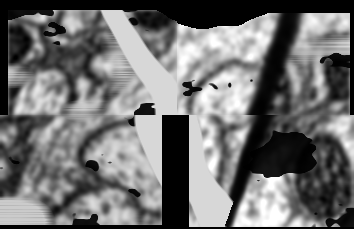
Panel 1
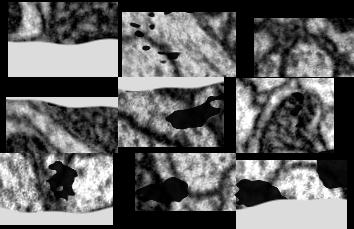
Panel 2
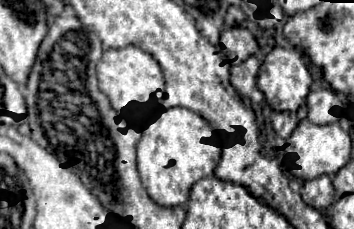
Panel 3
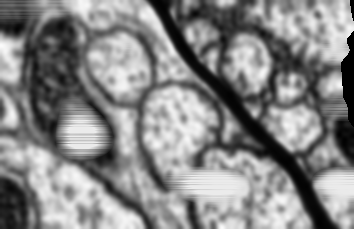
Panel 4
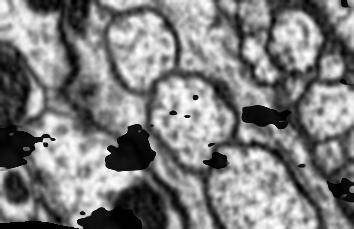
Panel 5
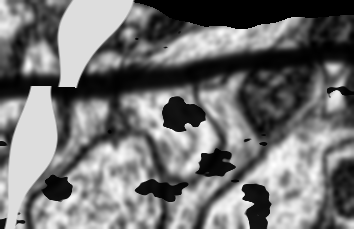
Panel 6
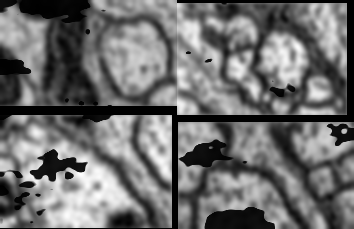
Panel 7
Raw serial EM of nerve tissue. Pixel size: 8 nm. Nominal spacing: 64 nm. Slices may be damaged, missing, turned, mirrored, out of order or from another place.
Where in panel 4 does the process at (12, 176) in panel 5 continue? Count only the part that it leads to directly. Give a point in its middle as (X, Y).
(3, 204)

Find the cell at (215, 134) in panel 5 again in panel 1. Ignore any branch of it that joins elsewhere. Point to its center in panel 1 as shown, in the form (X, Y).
(129, 159)

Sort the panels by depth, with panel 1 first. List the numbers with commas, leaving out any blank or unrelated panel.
1, 2, 3, 4, 6, 7, 5

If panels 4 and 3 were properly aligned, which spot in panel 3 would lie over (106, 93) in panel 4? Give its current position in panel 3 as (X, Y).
(114, 108)

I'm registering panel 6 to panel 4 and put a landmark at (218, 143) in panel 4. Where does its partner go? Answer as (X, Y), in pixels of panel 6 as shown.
(127, 126)

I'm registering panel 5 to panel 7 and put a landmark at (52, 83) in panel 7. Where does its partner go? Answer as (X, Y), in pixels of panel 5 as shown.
(59, 77)

